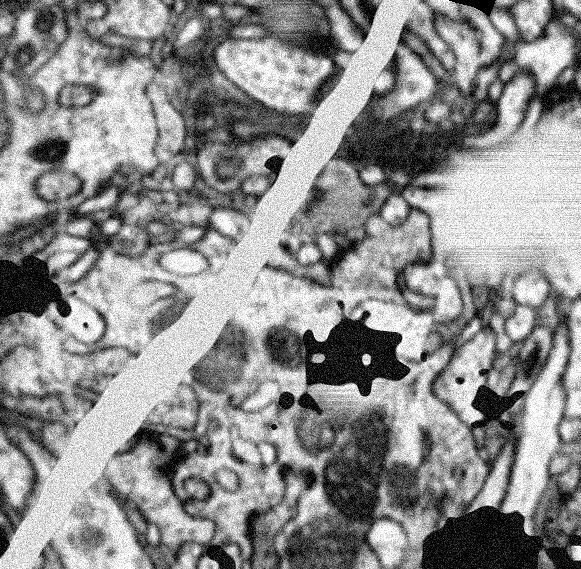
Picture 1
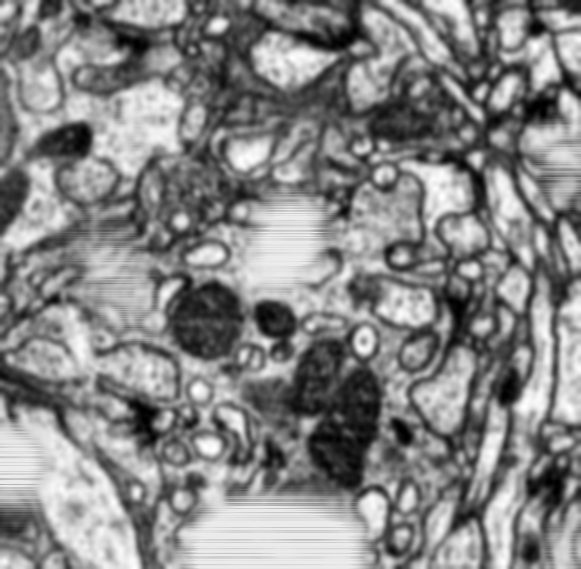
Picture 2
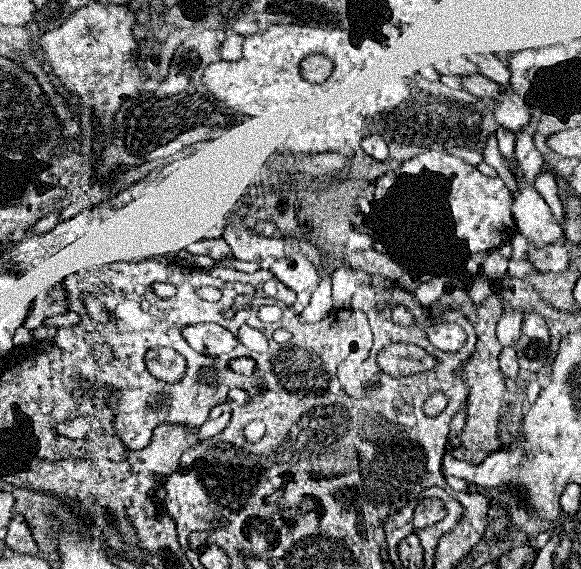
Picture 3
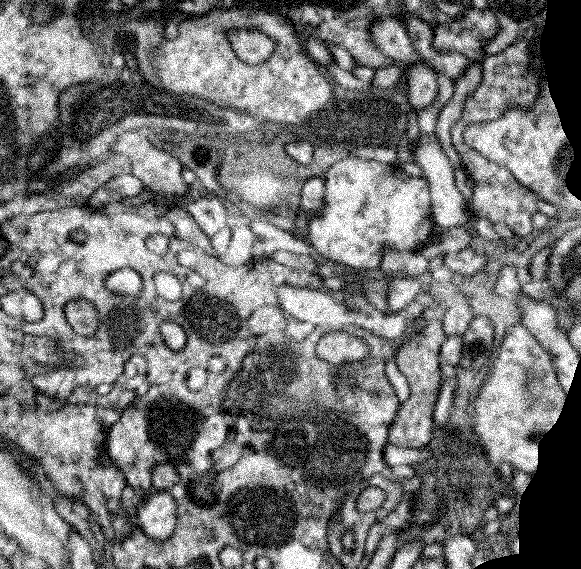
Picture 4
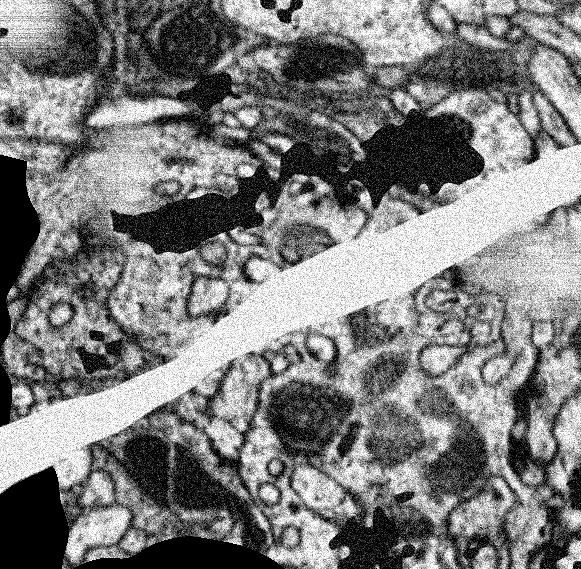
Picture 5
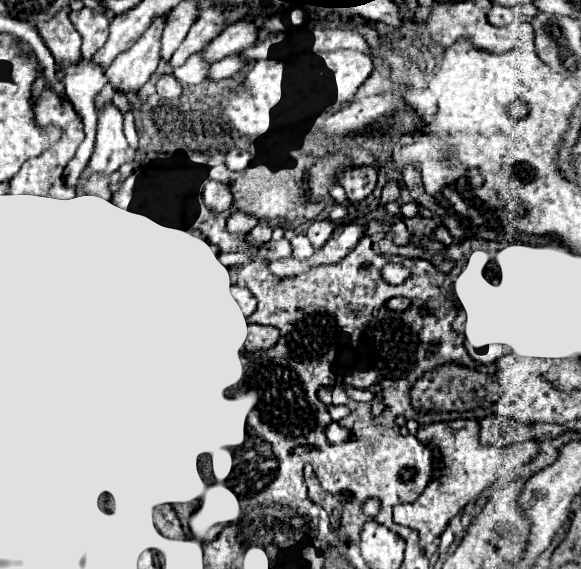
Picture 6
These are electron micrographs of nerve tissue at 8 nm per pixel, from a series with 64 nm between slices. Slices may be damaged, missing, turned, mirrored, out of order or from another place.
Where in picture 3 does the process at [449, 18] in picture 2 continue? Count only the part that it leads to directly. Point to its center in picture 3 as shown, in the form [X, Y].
[512, 114]

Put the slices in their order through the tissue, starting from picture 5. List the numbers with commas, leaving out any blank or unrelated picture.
5, 3, 4, 6, 1, 2

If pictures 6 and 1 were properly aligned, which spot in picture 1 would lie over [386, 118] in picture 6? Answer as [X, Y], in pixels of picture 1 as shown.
[197, 107]

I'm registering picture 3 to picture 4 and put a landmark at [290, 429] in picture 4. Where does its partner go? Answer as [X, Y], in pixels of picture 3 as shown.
[348, 478]

